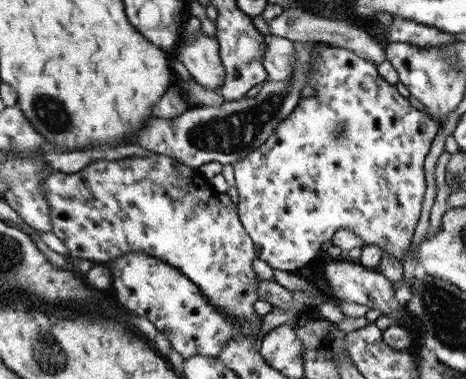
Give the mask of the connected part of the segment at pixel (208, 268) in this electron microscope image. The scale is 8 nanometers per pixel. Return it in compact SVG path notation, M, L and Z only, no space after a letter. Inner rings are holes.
M150 152L144 157L124 157L123 159L117 159L115 161L100 159L86 165L82 170L75 173L65 173L56 170L54 174L50 175L50 178L45 180L46 197L52 208L52 231L64 242L66 248L68 248L68 256L74 259L83 258L92 262L99 261L100 264L108 265L109 262L130 251L144 251L150 256L174 265L174 268L185 273L194 284L197 284L197 288L200 292L204 293L204 296L209 298L210 304L217 306L222 312L228 312L229 316L237 321L237 324L250 322L260 323L262 322L262 318L258 315L258 312L254 310L254 304L260 301L260 298L258 298L258 277L254 269L252 269L252 260L257 257L258 253L256 243L249 235L241 217L238 216L236 203L232 203L230 206L224 206L222 202L218 202L216 196L214 196L214 192L212 192L212 188L206 184L208 178L204 176L204 173L200 170L190 170L190 167L190 165L185 165L182 161L174 157Z

